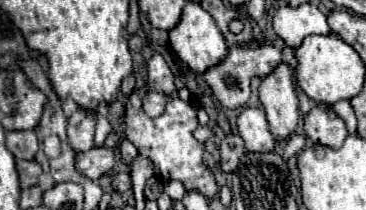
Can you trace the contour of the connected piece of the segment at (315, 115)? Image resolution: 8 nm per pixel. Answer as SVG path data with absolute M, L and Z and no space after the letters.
M318 105L304 119L306 137L314 145L326 145L330 149L340 149L348 131L344 121L334 113L332 107Z

